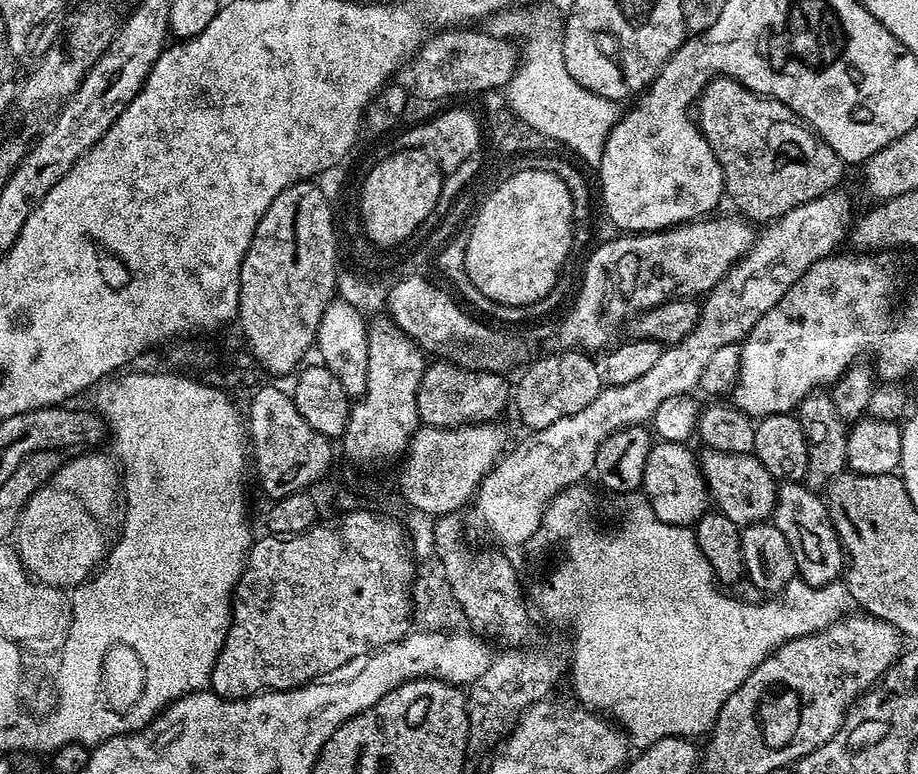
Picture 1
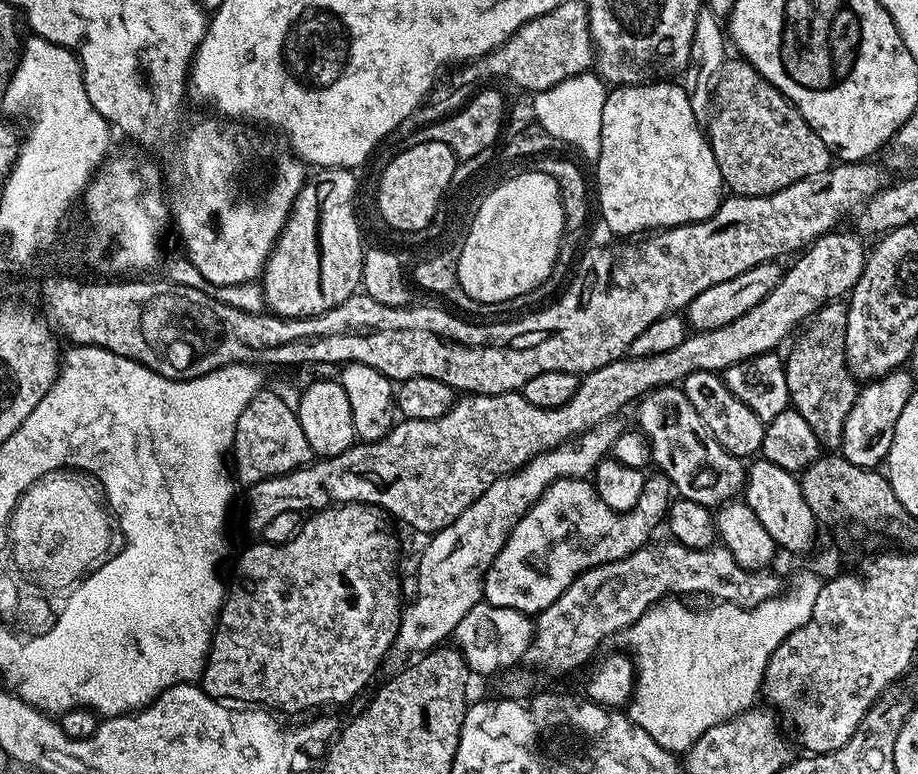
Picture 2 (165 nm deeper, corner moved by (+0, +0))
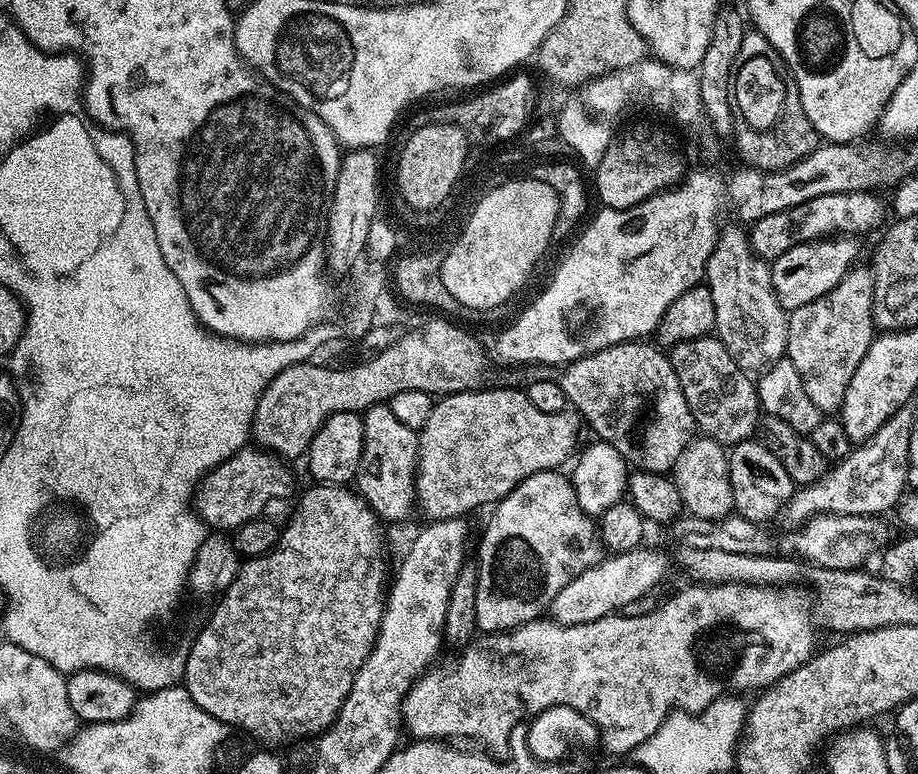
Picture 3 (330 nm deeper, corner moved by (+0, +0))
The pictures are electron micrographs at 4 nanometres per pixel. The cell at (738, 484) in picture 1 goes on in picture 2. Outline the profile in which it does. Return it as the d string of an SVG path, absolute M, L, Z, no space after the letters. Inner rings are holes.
M683 387L655 388L640 397L638 407L637 425L652 445L652 464L660 467L659 475L670 481L677 497L715 509L743 493L745 461L714 442L710 430L698 418L698 410L690 406Z

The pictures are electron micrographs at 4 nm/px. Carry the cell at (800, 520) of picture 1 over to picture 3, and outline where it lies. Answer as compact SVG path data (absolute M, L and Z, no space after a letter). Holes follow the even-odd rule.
M753 438L731 445L728 452L728 473L734 494L732 507L735 515L753 520L755 524L772 522L768 520L774 519L792 499L794 485L790 474L786 474L782 462L778 462L778 458L774 458L774 454L770 454L770 450L766 450L759 439Z

